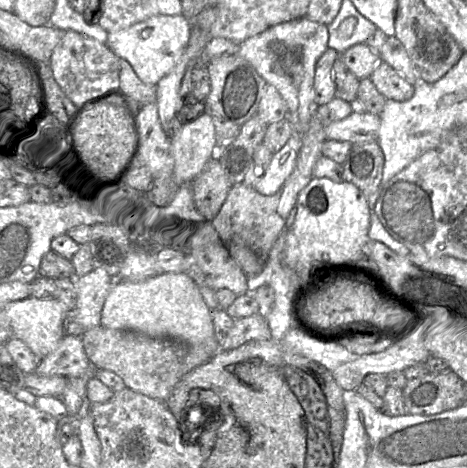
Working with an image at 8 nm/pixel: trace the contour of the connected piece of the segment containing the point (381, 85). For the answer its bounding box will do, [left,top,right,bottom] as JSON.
[369,60,414,101]

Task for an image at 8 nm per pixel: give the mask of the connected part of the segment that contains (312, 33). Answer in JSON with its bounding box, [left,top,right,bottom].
[237,17,328,127]

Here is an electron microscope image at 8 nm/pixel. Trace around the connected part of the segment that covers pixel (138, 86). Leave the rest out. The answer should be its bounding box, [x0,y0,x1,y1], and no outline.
[119,58,156,112]

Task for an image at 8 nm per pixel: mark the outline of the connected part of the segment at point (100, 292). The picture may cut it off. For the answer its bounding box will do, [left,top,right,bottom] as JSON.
[70,268,114,332]

